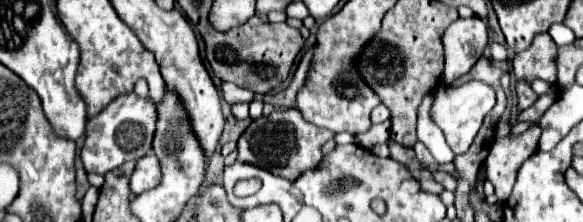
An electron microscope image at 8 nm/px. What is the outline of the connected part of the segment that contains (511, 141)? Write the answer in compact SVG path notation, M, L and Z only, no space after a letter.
M529 128L521 136L507 136L495 140L485 166L487 166L487 180L495 186L495 196L499 202L505 202L511 196L511 190L515 186L517 170L521 164L535 154L539 144L541 130Z

